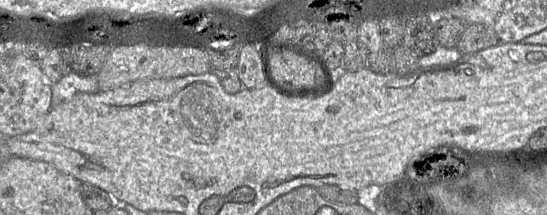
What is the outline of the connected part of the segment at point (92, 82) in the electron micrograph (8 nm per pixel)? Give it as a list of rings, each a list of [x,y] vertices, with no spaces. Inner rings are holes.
[[[76,72],[63,75],[52,84],[52,107],[71,100],[79,93],[96,93],[99,91],[97,74],[83,76]]]

